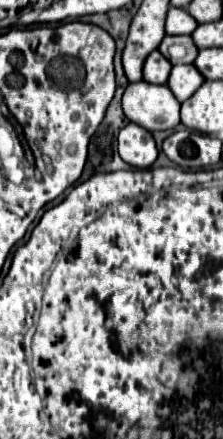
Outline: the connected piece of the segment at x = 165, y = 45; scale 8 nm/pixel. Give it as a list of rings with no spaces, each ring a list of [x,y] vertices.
[[[166,36],[158,50],[170,60],[172,68],[180,66],[180,64],[193,64],[198,56],[198,48],[190,36]]]

